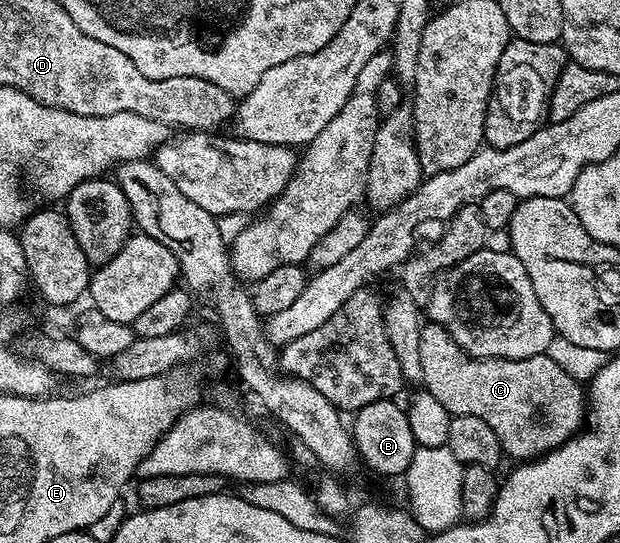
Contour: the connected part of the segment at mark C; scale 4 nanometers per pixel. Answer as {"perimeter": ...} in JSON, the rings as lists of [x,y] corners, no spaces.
{"perimeter":[[[427,321],[420,332],[420,372],[424,390],[434,396],[451,416],[463,411],[480,414],[485,424],[496,432],[503,455],[510,457],[511,454],[518,458],[514,460],[540,458],[542,453],[538,448],[549,448],[551,451],[564,445],[583,429],[588,413],[588,394],[583,383],[568,376],[568,372],[564,372],[564,368],[560,368],[560,364],[556,364],[556,360],[552,360],[546,353],[528,356],[524,360],[472,358],[458,347],[452,336],[448,336],[444,327],[432,321]]]}

